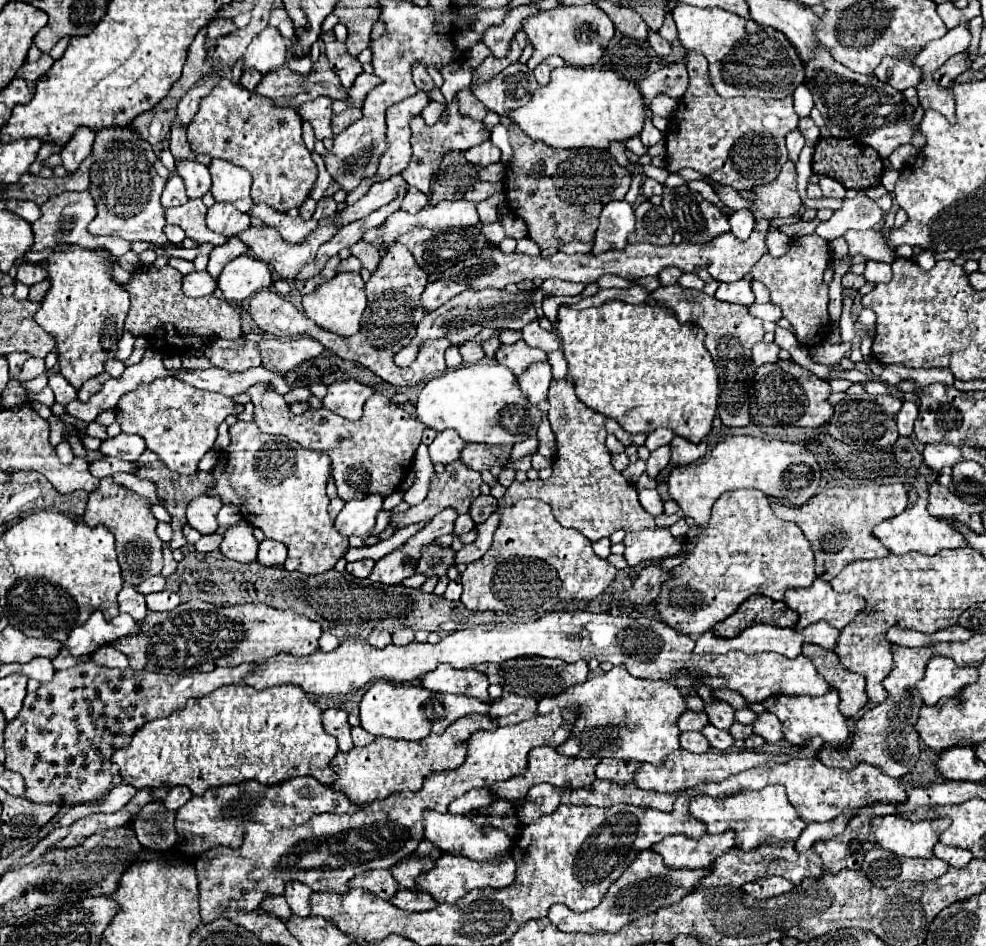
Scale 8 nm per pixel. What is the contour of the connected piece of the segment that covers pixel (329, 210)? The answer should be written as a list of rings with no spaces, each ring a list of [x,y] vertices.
[[[322,198],[322,200],[318,200],[318,208],[316,208],[316,212],[314,212],[314,220],[322,220],[322,218],[328,218],[328,216],[334,216],[336,214],[336,202],[334,202],[334,198]]]

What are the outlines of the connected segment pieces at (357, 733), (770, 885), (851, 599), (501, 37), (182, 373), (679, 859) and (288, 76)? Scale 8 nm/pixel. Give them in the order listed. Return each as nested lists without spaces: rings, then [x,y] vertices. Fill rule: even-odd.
[[[352,728],[352,740],[354,740],[354,746],[366,746],[366,744],[370,744],[372,740],[374,740],[376,736],[372,736],[372,734],[368,734],[364,728]]]
[[[766,876],[766,878],[754,880],[754,882],[748,882],[742,886],[742,890],[748,892],[750,896],[754,896],[756,900],[776,898],[776,896],[782,896],[784,892],[790,892],[792,888],[794,888],[794,884],[780,876]]]
[[[816,578],[812,588],[786,592],[784,602],[788,608],[800,614],[800,620],[794,626],[796,630],[804,630],[818,620],[826,620],[842,630],[850,620],[856,618],[856,614],[864,612],[866,608],[864,598],[854,594],[836,594],[822,578]]]
[[[518,6],[518,8],[514,8],[500,26],[490,26],[486,30],[486,34],[482,34],[482,42],[490,48],[490,52],[496,58],[504,58],[506,52],[508,52],[510,40],[520,30],[522,20],[530,14],[536,14],[536,12],[538,12],[538,6]]]
[[[262,366],[250,368],[246,372],[226,372],[226,370],[220,370],[220,368],[210,368],[210,370],[184,370],[184,368],[180,368],[174,374],[174,378],[182,380],[182,382],[194,386],[194,388],[220,392],[224,396],[242,394],[258,382],[272,382],[274,390],[280,392],[280,394],[286,394],[290,390],[286,380],[280,374],[270,372]]]
[[[726,830],[722,834],[708,834],[700,840],[692,840],[686,836],[666,836],[662,842],[654,844],[652,850],[658,852],[664,858],[666,868],[688,868],[688,870],[700,870],[710,868],[710,864],[722,856],[722,852],[734,848],[734,832]]]
[[[322,54],[314,70],[302,78],[294,74],[288,66],[282,66],[270,76],[262,78],[262,84],[254,88],[254,94],[270,98],[276,106],[282,108],[298,108],[306,100],[314,100],[318,96],[330,96],[330,98],[348,98],[348,90],[340,84],[338,76],[330,70],[330,66],[324,64],[326,56]]]

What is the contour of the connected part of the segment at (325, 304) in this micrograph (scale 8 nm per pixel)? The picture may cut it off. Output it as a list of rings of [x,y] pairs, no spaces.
[[[354,272],[338,274],[332,280],[328,280],[326,284],[322,284],[318,288],[318,292],[304,296],[302,304],[304,304],[306,316],[312,318],[320,328],[330,330],[338,336],[352,336],[360,330],[360,320],[362,320],[362,314],[368,304],[366,292],[364,292],[364,280],[360,278],[360,274],[354,274]]]

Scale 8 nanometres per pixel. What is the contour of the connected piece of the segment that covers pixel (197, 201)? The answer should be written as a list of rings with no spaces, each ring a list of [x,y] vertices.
[[[194,198],[182,206],[174,206],[174,208],[166,210],[168,224],[180,226],[186,232],[186,236],[192,238],[196,244],[204,244],[204,242],[210,242],[214,246],[224,244],[228,240],[228,236],[212,232],[206,226],[204,216],[206,216],[206,206],[204,206],[202,198]]]

